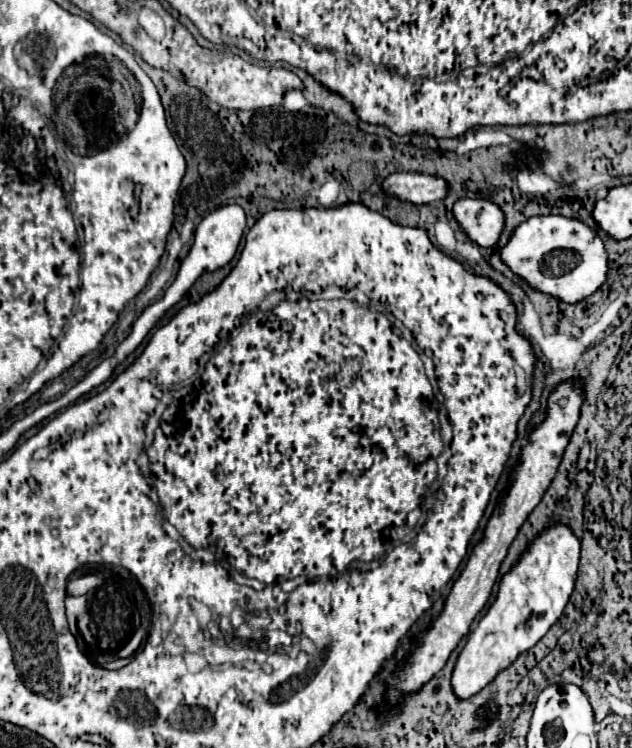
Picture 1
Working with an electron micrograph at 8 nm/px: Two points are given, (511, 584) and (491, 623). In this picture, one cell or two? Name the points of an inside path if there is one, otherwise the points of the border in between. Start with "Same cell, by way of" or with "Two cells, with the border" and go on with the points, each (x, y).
Same cell, by way of (503, 602)

